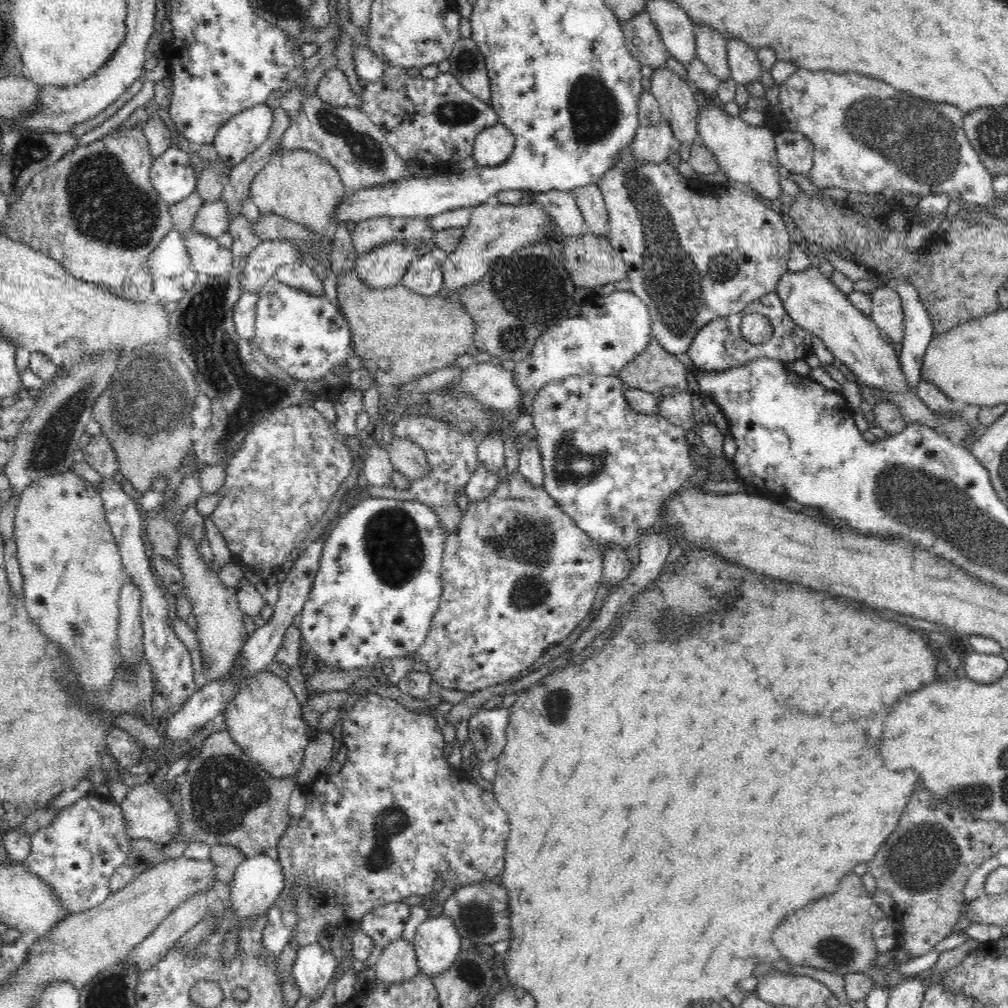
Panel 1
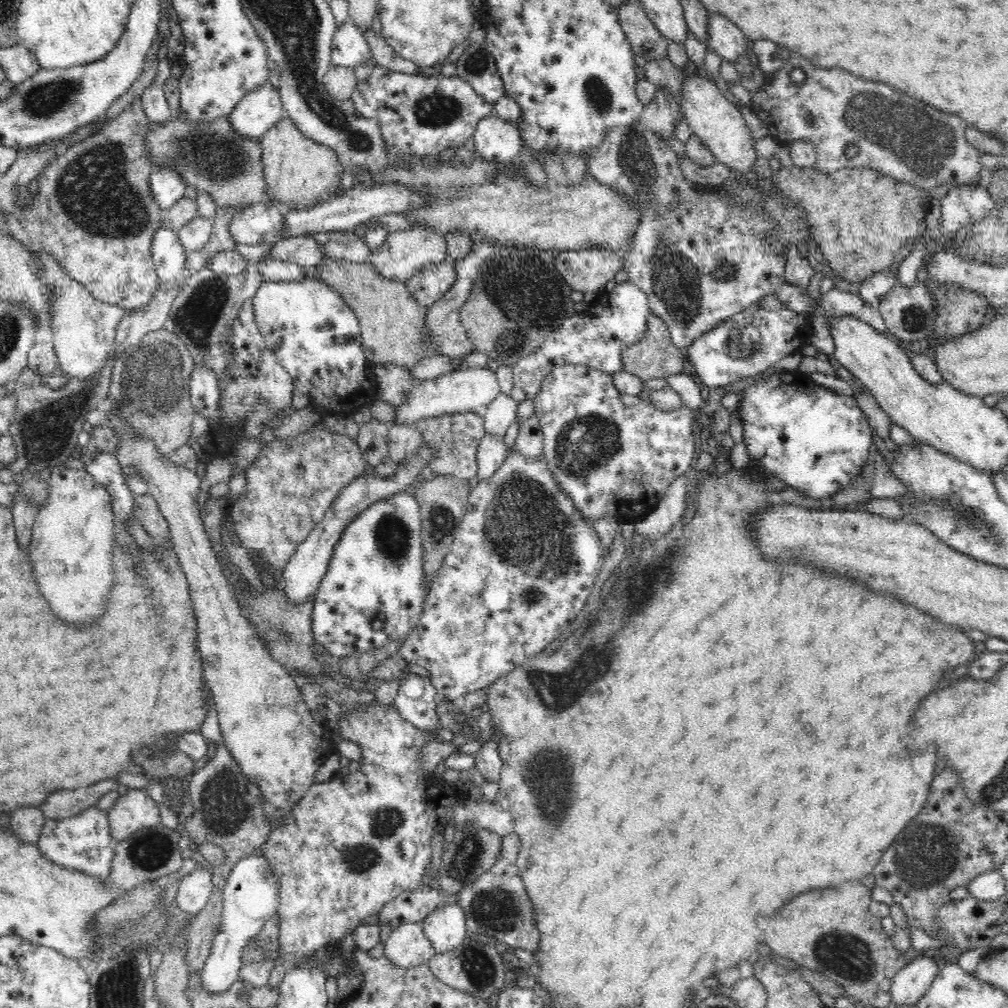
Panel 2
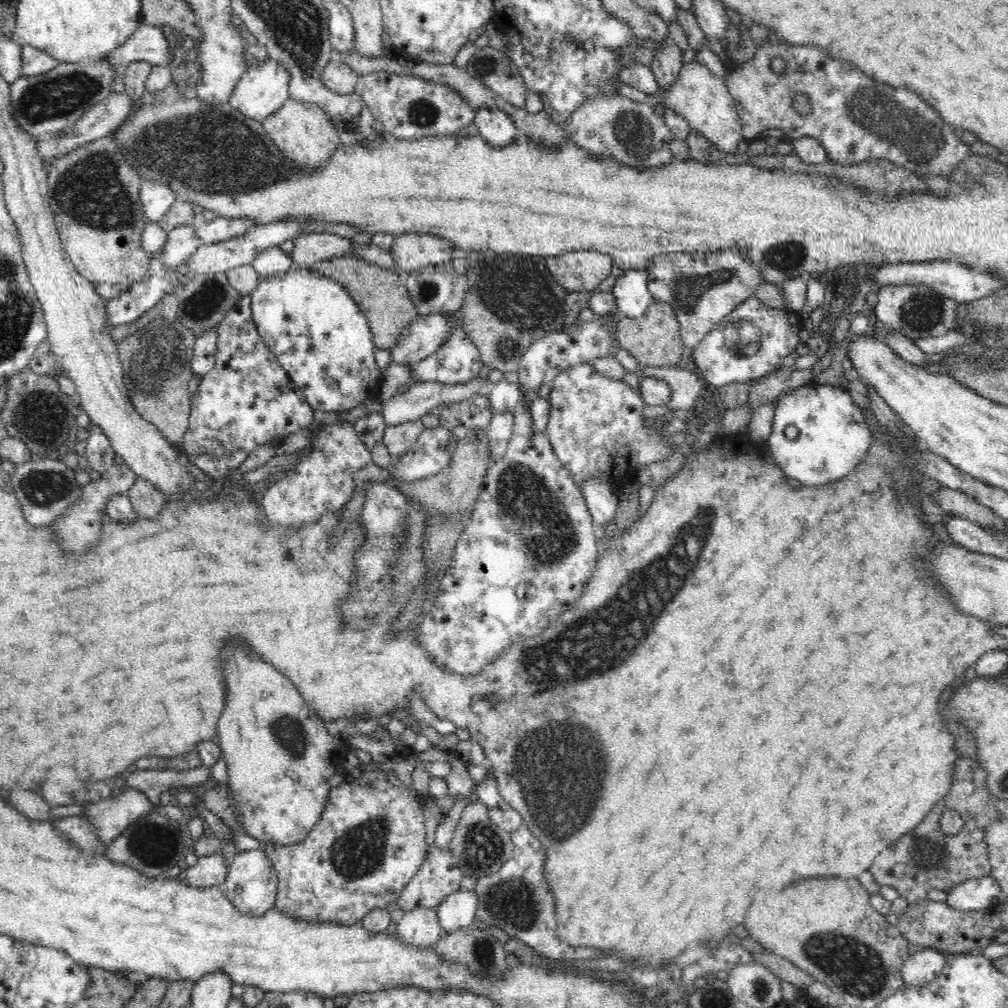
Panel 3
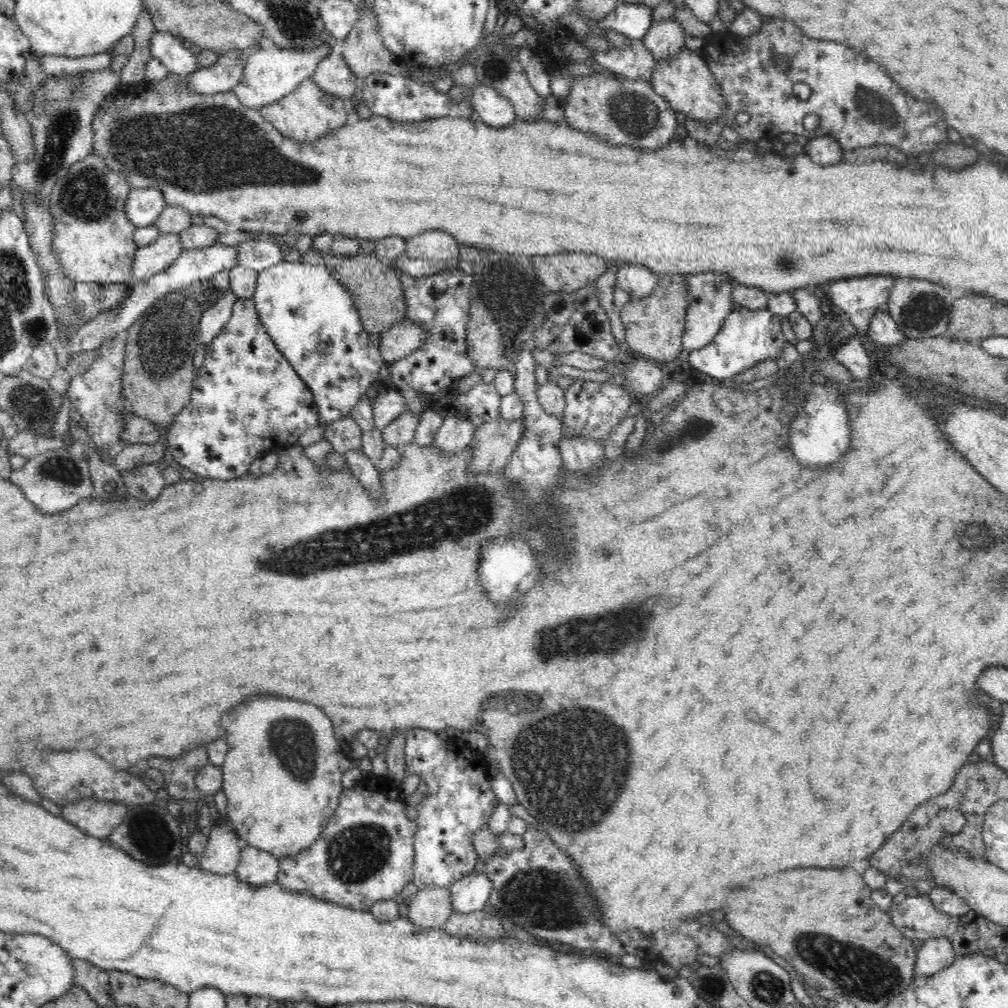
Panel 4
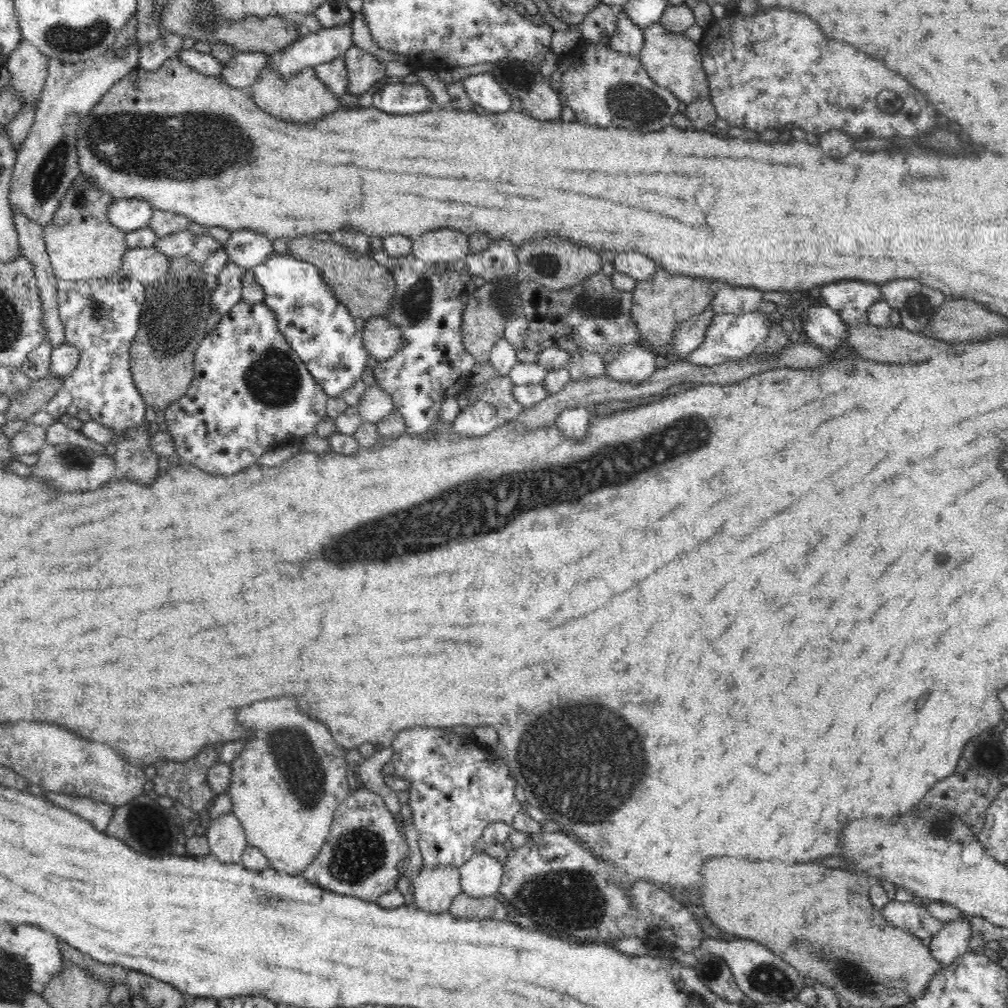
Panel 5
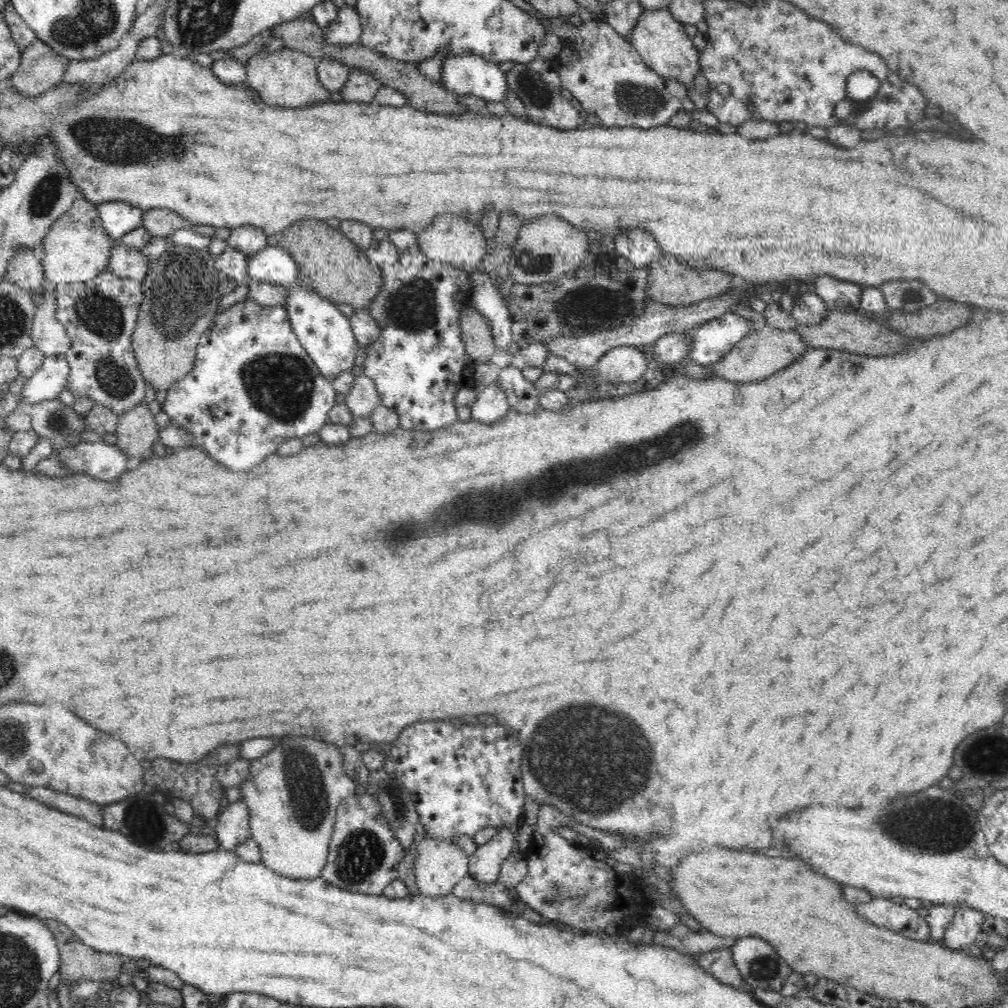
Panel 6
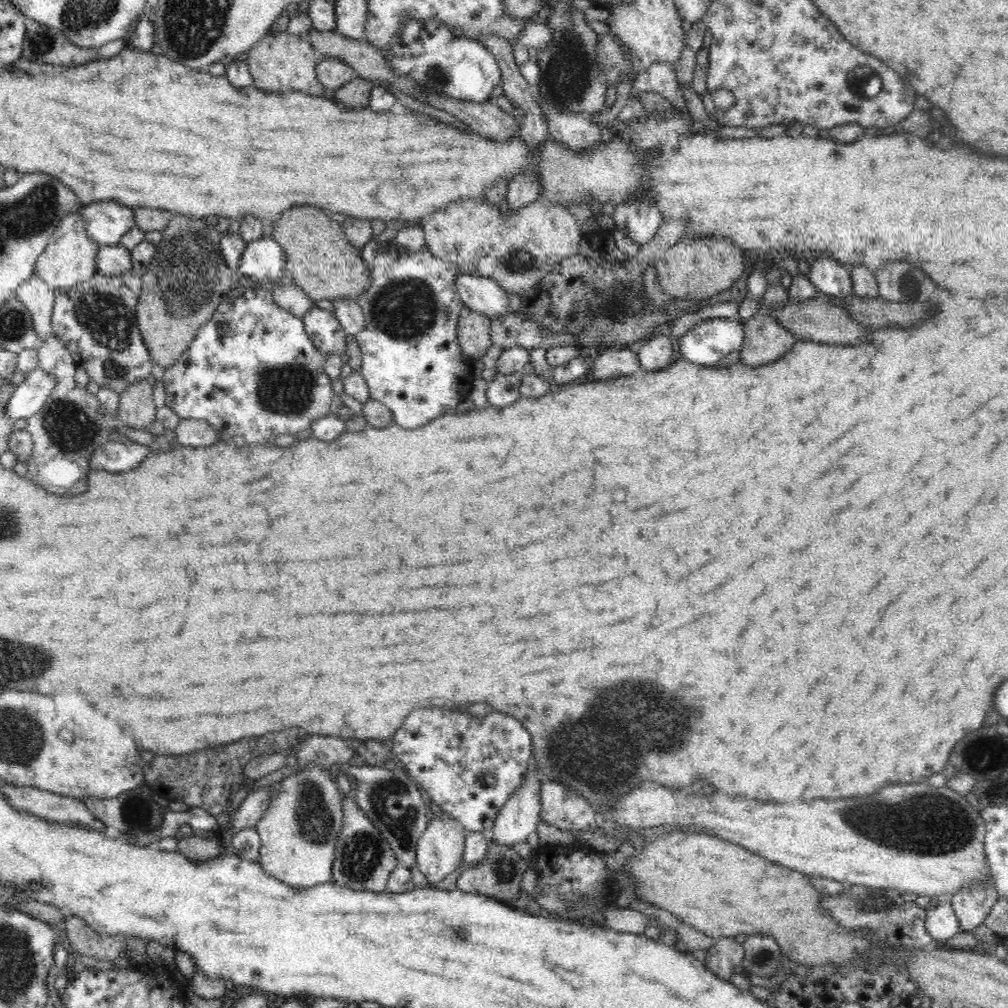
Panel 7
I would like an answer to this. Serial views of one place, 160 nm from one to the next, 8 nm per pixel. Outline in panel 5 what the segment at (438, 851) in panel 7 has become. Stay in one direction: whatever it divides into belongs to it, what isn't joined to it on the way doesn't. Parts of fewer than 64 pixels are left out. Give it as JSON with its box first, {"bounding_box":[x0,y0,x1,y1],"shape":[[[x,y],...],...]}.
{"bounding_box":[411,864,461,914],"shape":[[[441,864],[432,866],[432,868],[423,866],[419,875],[412,880],[411,890],[416,908],[430,914],[440,914],[440,912],[449,910],[454,898],[461,892],[459,868],[457,866],[441,866]]]}

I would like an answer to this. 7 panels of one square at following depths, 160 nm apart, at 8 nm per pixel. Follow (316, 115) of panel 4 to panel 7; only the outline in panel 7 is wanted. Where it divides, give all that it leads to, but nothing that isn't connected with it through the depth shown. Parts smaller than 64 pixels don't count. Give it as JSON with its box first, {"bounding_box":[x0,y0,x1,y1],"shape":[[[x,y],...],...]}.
{"bounding_box":[246,29,324,96],"shape":[[[269,29],[247,52],[246,62],[253,78],[253,86],[268,94],[298,91],[321,96],[324,88],[317,79],[317,66],[321,56],[311,42],[308,42],[303,35],[290,34],[287,31],[277,35],[271,34]]]}

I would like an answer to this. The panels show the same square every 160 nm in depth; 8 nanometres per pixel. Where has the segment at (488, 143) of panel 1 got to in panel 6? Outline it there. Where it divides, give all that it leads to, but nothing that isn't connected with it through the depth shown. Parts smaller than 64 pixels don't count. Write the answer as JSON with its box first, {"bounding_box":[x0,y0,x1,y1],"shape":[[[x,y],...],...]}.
{"bounding_box":[442,54,509,103],"shape":[[[476,54],[447,56],[442,60],[442,87],[456,96],[472,95],[486,103],[505,103],[509,77],[498,65]]]}

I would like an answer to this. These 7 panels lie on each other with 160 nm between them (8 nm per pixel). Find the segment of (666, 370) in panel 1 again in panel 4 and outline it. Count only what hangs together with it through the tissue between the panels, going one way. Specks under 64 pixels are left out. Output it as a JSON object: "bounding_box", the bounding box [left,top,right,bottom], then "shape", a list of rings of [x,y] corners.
{"bounding_box":[621,275,688,362],"shape":[[[660,275],[656,289],[650,296],[634,300],[631,298],[621,311],[621,321],[625,330],[625,342],[635,356],[655,362],[672,362],[683,349],[683,332],[688,301],[687,286],[681,281]]]}

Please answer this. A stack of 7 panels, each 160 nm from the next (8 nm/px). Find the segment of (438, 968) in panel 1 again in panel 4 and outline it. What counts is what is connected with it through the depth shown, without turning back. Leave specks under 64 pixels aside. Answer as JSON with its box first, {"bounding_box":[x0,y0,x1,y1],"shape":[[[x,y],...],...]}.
{"bounding_box":[449,872,492,914],"shape":[[[470,872],[449,886],[452,910],[456,914],[470,914],[487,907],[492,881],[484,873]]]}

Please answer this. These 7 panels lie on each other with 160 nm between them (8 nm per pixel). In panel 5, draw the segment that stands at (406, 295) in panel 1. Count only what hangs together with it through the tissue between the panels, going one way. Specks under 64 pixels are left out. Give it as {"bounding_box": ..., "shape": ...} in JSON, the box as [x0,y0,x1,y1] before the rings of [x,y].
{"bounding_box":[287,235,396,321],"shape":[[[308,235],[289,240],[287,252],[294,258],[316,265],[326,285],[330,286],[334,295],[348,308],[353,317],[366,321],[374,316],[386,317],[388,314],[396,290],[396,281],[390,270],[378,263],[372,254],[362,255],[353,248],[343,247],[337,242],[316,241]]]}

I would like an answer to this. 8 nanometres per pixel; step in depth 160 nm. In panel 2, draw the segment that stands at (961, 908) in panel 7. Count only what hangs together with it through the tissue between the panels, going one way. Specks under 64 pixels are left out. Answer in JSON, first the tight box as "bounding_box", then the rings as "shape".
{"bounding_box":[891,953,941,1006],"shape":[[[926,953],[909,962],[893,978],[891,1002],[896,1006],[912,1006],[918,1002],[937,977],[941,963],[933,953]]]}

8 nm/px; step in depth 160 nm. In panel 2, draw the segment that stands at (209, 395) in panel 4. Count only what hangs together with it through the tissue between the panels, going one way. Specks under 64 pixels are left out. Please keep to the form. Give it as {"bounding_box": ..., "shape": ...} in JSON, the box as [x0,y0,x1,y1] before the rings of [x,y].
{"bounding_box":[209,300,295,458],"shape":[[[253,300],[244,301],[238,318],[232,324],[233,364],[228,368],[228,378],[224,388],[219,388],[218,410],[214,418],[209,419],[210,435],[215,445],[210,458],[226,456],[242,438],[257,437],[270,426],[271,420],[280,410],[292,410],[292,390],[295,389],[292,377],[275,359],[274,353],[267,349],[264,337],[255,323]]]}

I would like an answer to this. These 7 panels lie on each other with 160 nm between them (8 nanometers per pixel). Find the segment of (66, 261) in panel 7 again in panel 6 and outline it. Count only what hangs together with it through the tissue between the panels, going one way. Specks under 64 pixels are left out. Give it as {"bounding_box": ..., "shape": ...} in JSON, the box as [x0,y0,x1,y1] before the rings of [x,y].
{"bounding_box":[40,194,119,285],"shape":[[[78,194],[72,206],[54,222],[42,242],[40,259],[46,280],[55,285],[88,282],[107,269],[112,248],[119,241],[106,233],[96,208],[97,205]]]}

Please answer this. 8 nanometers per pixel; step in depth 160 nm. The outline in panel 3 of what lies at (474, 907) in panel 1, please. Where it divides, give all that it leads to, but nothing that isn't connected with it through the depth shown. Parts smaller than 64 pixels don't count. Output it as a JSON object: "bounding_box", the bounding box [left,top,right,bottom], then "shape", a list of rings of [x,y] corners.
{"bounding_box":[473,824,600,960],"shape":[[[525,824],[514,829],[510,836],[514,843],[512,858],[504,862],[498,872],[479,878],[473,889],[474,894],[477,894],[478,897],[475,918],[500,928],[510,937],[522,940],[534,951],[536,950],[540,956],[546,956],[546,958],[592,960],[600,956],[598,950],[570,946],[558,938],[554,918],[556,899],[546,884],[543,873],[547,849],[542,847],[542,842],[538,842],[538,838]]]}

